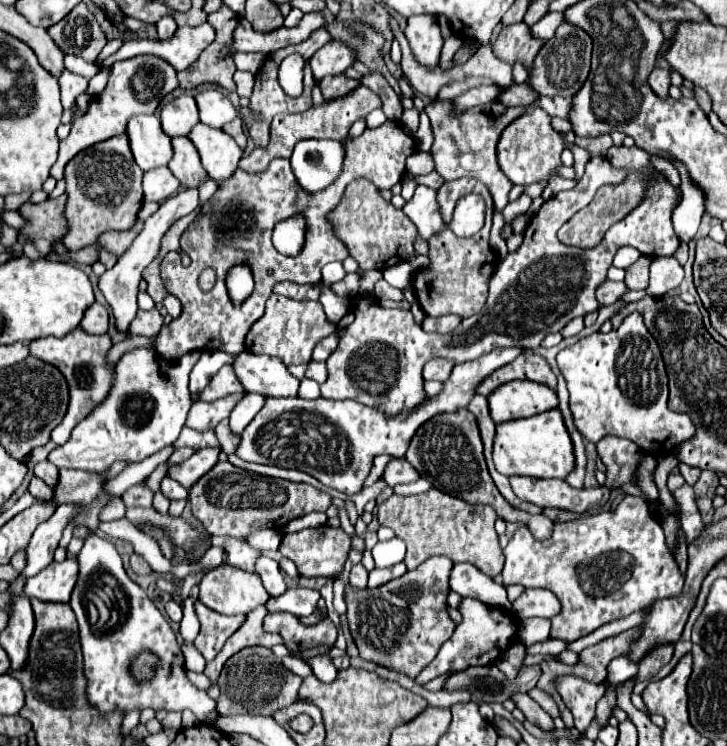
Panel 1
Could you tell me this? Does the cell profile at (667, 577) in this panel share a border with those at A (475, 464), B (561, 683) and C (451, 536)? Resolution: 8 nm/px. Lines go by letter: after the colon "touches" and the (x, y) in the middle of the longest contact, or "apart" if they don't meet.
A: touches (535, 536)
B: apart
C: touches (503, 561)

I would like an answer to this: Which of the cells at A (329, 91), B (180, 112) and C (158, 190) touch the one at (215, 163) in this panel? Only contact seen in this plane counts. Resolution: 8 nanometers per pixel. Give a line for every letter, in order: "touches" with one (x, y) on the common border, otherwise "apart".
A: apart
B: touches (192, 129)
C: apart

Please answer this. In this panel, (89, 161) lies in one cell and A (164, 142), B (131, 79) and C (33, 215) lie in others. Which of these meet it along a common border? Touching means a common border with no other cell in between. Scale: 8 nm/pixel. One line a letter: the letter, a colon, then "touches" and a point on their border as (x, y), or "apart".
A: touches (132, 153)
B: touches (87, 148)
C: touches (66, 215)

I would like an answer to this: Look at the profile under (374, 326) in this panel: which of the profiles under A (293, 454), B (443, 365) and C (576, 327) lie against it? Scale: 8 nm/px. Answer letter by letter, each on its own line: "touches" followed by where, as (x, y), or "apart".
A: touches (372, 406)
B: touches (428, 361)
C: touches (570, 320)

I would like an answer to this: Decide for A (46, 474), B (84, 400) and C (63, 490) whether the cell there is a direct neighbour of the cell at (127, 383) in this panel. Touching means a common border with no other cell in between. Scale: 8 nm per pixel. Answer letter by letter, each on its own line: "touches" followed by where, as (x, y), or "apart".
A: touches (52, 463)
B: touches (108, 393)
C: touches (94, 471)

